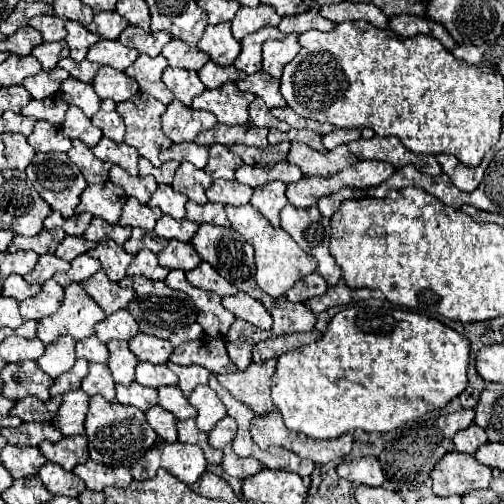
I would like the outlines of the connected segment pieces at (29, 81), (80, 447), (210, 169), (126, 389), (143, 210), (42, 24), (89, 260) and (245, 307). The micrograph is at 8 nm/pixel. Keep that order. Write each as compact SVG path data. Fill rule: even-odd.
M56 68L52 72L40 72L36 76L30 76L24 80L26 90L32 94L32 98L42 100L48 98L50 94L54 94L58 90L58 86L62 84L62 80L66 80L70 74L62 68Z
M86 434L64 436L58 442L40 442L40 450L50 462L60 464L64 470L72 470L76 464L84 464L86 458L90 458Z
M212 144L210 146L210 158L206 164L206 172L212 178L224 178L224 180L234 180L234 172L242 166L242 158L238 154L232 154L224 144Z
M134 382L132 386L120 386L116 384L116 400L120 404L132 404L136 408L140 408L142 412L146 412L148 408L158 404L158 396L154 388L144 388L138 382Z
M128 198L120 216L120 224L142 230L154 230L154 224L162 215L158 207L152 208L147 204L140 204L136 198Z
M34 16L28 24L42 34L44 42L60 42L66 38L66 28L64 28L66 20L68 18L58 18L58 16Z
M82 254L78 258L72 260L72 268L68 272L58 272L54 274L54 280L60 286L68 286L72 282L84 282L86 278L90 278L96 270L100 268L100 262L88 254Z
M238 292L236 296L224 296L222 304L226 310L230 310L236 318L242 318L254 326L260 326L264 330L270 330L272 326L272 316L270 312L264 308L262 302L258 302L256 298Z

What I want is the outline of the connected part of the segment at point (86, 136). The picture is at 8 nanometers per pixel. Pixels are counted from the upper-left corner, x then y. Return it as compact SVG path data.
M70 106L70 110L66 112L64 124L62 124L62 134L70 140L74 140L74 138L82 140L88 148L94 148L98 144L98 140L102 138L102 130L92 126L90 118L86 118L78 106Z

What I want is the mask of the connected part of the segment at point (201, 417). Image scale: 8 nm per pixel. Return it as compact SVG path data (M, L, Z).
M210 386L194 388L194 392L190 394L188 400L198 410L196 424L204 432L210 432L222 420L222 416L226 416L226 408L222 406L220 398L214 394L214 390Z

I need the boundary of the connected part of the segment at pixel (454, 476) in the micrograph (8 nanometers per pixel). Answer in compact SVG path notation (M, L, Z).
M450 452L434 466L432 492L436 496L464 496L470 490L484 490L490 486L492 468L480 464L474 456Z

